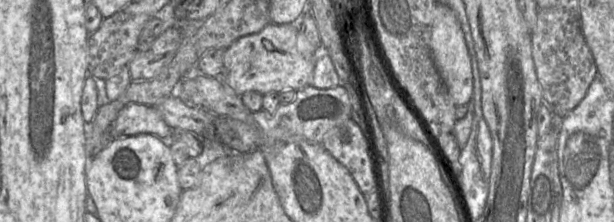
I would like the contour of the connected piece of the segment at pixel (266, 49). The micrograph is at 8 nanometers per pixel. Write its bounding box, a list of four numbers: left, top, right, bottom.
[223,23,328,96]

